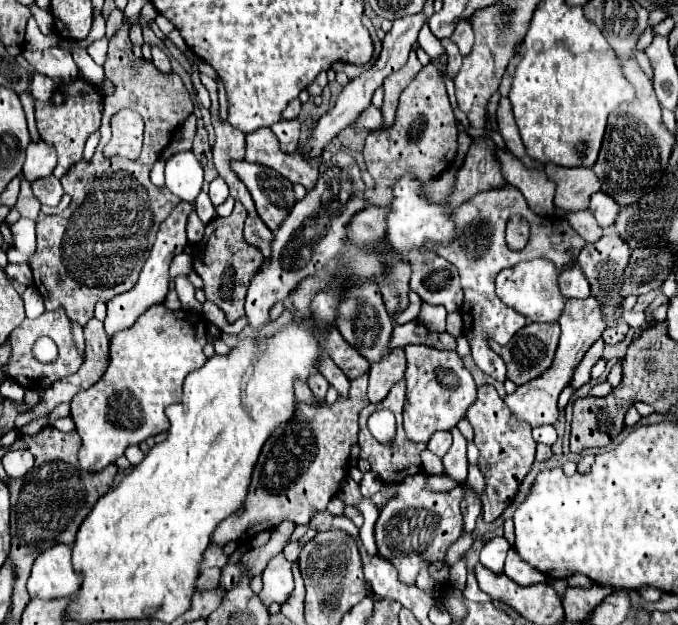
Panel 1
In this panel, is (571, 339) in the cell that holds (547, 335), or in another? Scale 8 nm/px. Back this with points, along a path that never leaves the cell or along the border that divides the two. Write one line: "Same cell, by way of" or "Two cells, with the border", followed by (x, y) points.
Two cells, with the border (517, 386), (525, 385), (537, 379), (552, 366), (561, 337), (561, 327), (558, 322)

